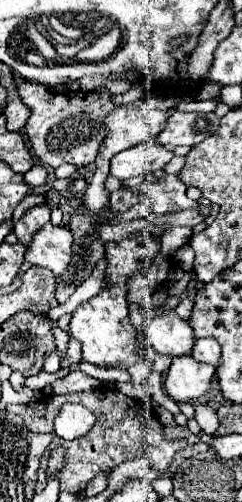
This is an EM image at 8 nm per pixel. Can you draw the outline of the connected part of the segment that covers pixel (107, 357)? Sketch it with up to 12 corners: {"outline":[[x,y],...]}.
{"outline":[[150,234],[106,246],[106,288],[70,320],[86,362],[140,360],[126,282],[160,242]]}

